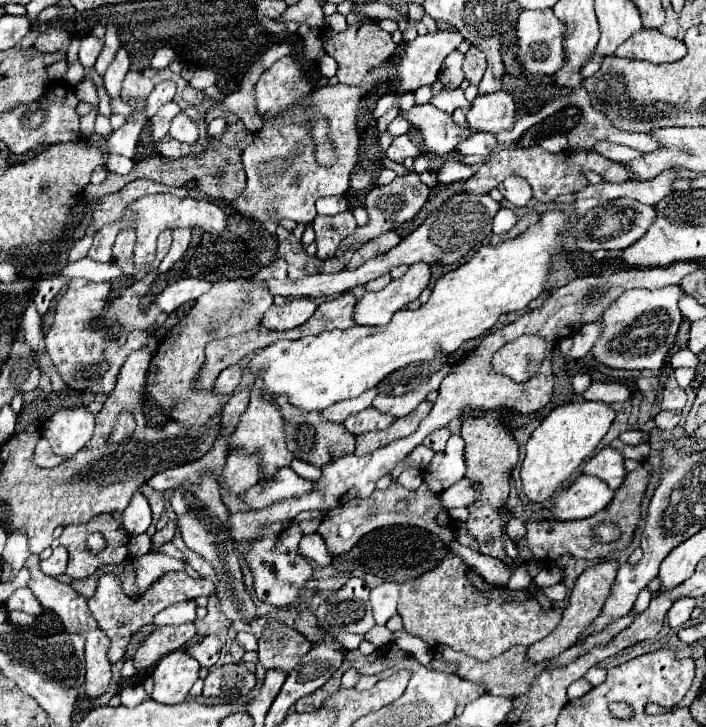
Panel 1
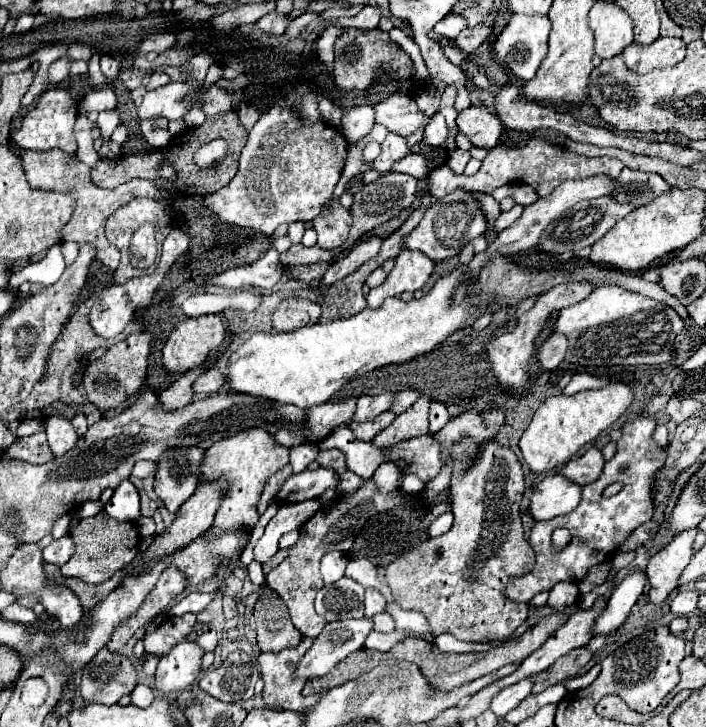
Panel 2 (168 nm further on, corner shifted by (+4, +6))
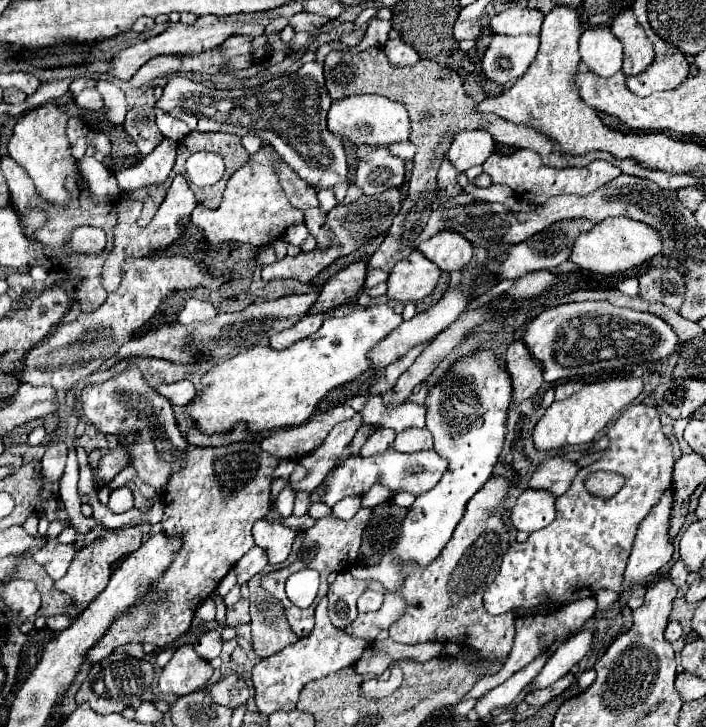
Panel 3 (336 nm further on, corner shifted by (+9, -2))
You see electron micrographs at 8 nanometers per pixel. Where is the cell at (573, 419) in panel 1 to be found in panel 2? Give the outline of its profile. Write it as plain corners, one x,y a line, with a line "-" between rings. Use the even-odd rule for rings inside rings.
612,382
602,390
584,390
582,394
550,396
534,414
530,426
520,438
520,450
534,474
544,474
566,464
578,448
592,442
602,430
616,422
632,402
632,390
622,382

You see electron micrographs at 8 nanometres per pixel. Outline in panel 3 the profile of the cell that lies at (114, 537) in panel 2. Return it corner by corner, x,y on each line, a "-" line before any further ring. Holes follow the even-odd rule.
141,524
141,526
133,526
127,530
119,530
119,532
107,532
103,538
93,542
93,546
87,546
85,550
81,550
75,556
67,574
55,582
55,588
65,592
79,610
85,610
89,606
89,602
95,600
105,590
105,586
109,584
109,578
113,574
113,568
117,568
119,560
123,560
125,556
135,552
141,546
143,534
147,534
149,530
151,530
151,524

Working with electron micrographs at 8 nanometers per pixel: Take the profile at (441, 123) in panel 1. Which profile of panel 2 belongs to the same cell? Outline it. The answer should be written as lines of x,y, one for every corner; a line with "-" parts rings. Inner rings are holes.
392,94
390,98
376,104
374,110
376,110
376,124
384,124
390,132
396,132
404,138
428,126
432,118
420,112
414,98
410,98
408,94

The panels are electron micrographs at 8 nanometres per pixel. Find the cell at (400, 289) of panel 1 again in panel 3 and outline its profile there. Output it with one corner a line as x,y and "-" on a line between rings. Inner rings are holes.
413,250
409,258
397,262
389,274
387,296
397,302
417,302
429,296
437,282
441,270
435,262
427,260
419,250

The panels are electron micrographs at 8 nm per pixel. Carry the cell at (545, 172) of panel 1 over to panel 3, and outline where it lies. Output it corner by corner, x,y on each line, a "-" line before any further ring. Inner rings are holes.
517,150
513,154
491,154
483,164
483,170
491,176
493,184
507,184
519,198
529,196
529,202
543,204
551,196
559,194
577,194
587,196
597,188
605,186
621,174
621,170
605,160
593,160
585,168
549,168
541,162
541,156
533,150

